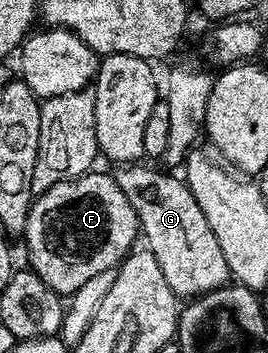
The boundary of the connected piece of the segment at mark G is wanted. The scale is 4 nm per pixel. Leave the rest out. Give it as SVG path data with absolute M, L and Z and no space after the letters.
M137 161L117 166L114 178L136 211L142 239L148 242L145 243L147 250L154 253L158 269L162 269L162 277L166 277L166 285L170 285L178 297L195 297L225 286L230 276L226 257L222 257L222 245L218 245L218 237L214 237L214 229L210 229L206 213L202 213L187 182L144 165Z

